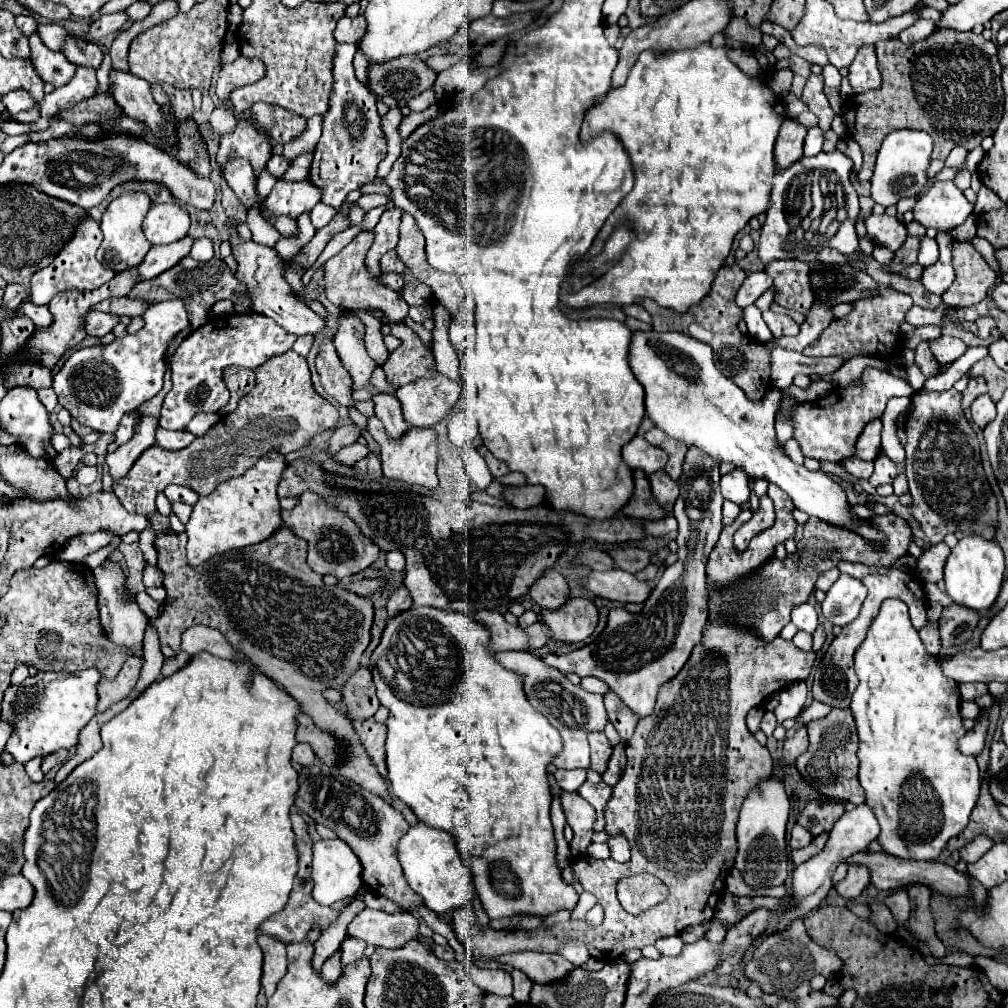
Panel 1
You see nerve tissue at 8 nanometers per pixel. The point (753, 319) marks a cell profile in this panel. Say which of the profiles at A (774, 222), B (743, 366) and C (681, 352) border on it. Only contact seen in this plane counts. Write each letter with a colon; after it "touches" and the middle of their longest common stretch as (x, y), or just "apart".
A: apart
B: touches (756, 340)
C: apart

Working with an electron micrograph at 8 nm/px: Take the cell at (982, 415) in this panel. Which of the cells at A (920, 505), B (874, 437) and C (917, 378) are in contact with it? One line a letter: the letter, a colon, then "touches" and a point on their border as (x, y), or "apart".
A: touches (971, 421)
B: apart
C: apart

